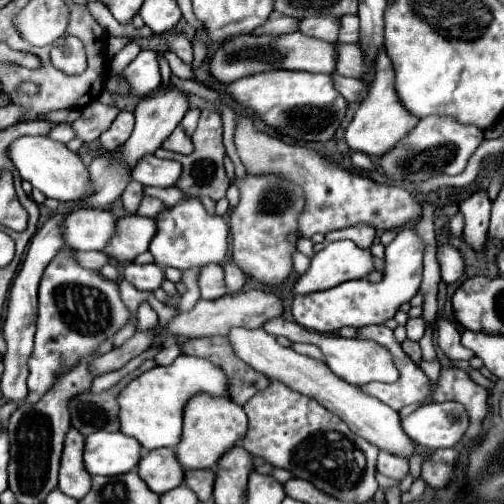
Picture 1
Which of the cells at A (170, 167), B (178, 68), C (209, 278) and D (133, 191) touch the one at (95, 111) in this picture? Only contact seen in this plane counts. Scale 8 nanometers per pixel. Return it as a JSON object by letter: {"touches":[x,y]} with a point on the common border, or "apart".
{"A":"apart","B":"apart","C":"apart","D":"apart"}

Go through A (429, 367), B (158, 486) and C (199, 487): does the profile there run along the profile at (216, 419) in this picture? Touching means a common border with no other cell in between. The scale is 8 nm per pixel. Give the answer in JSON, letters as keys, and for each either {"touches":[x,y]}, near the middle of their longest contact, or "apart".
{"A":"apart","B":{"touches":[177,459]},"C":{"touches":[198,468]}}

